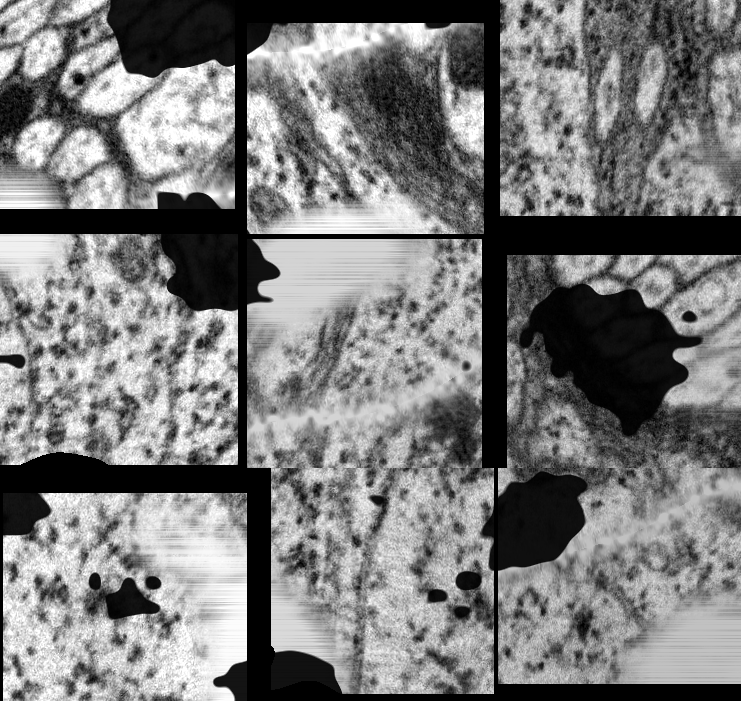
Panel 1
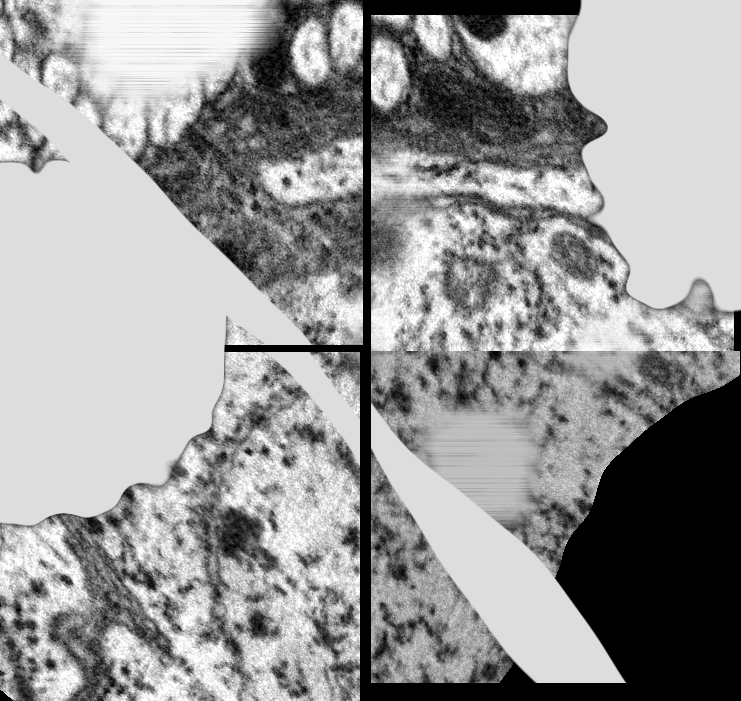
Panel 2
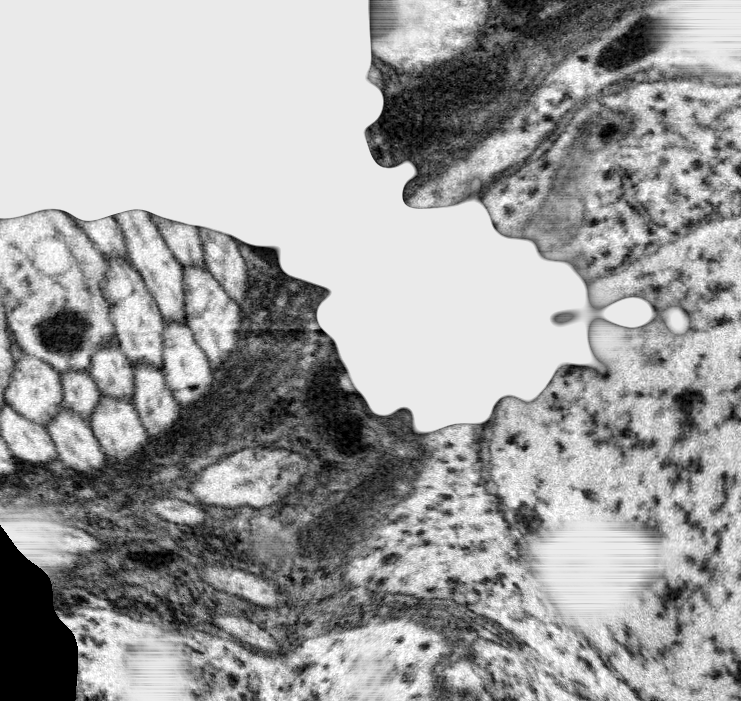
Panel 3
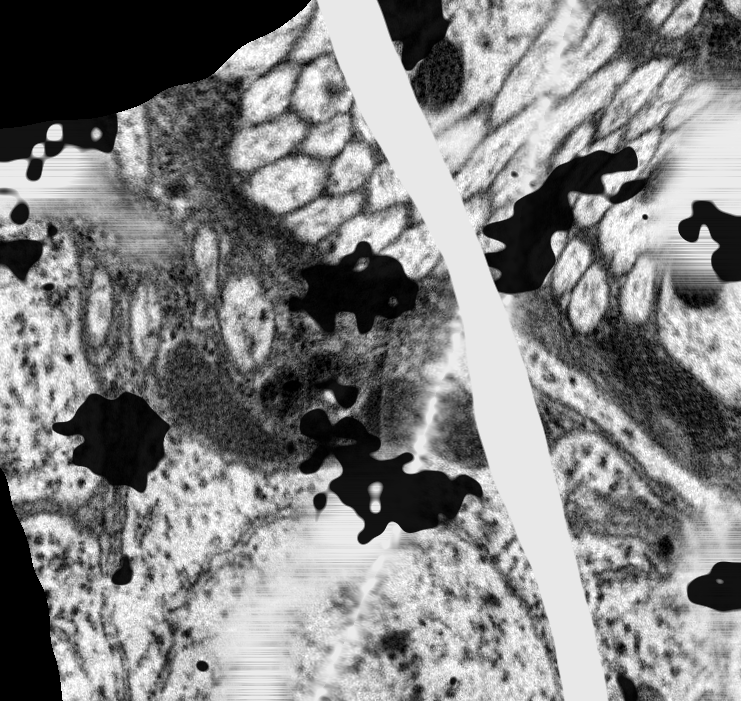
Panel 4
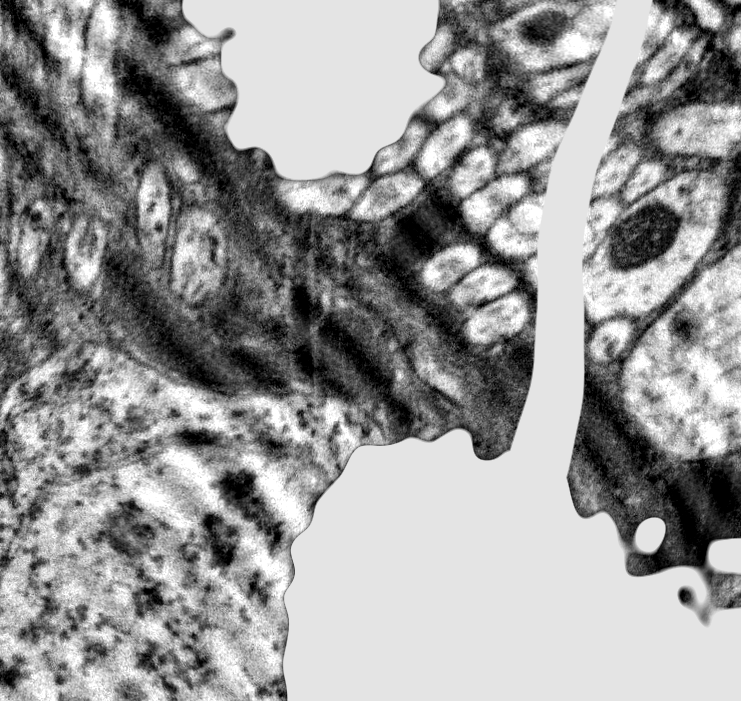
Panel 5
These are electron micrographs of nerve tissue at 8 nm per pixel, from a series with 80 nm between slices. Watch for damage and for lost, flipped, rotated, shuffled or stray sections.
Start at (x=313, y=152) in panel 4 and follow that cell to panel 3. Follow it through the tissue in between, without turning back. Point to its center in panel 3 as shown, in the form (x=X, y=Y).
(x=81, y=397)

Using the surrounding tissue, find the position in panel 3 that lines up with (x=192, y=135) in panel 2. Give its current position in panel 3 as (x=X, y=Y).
(x=237, y=318)

